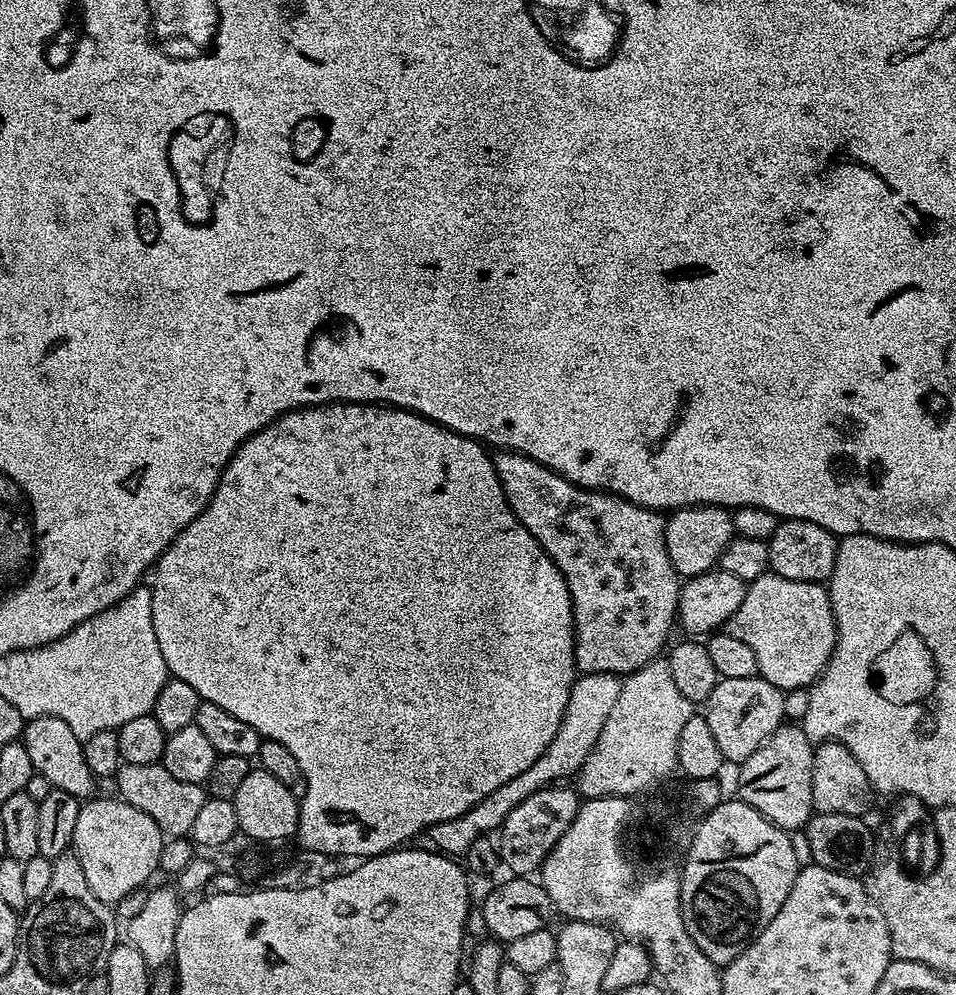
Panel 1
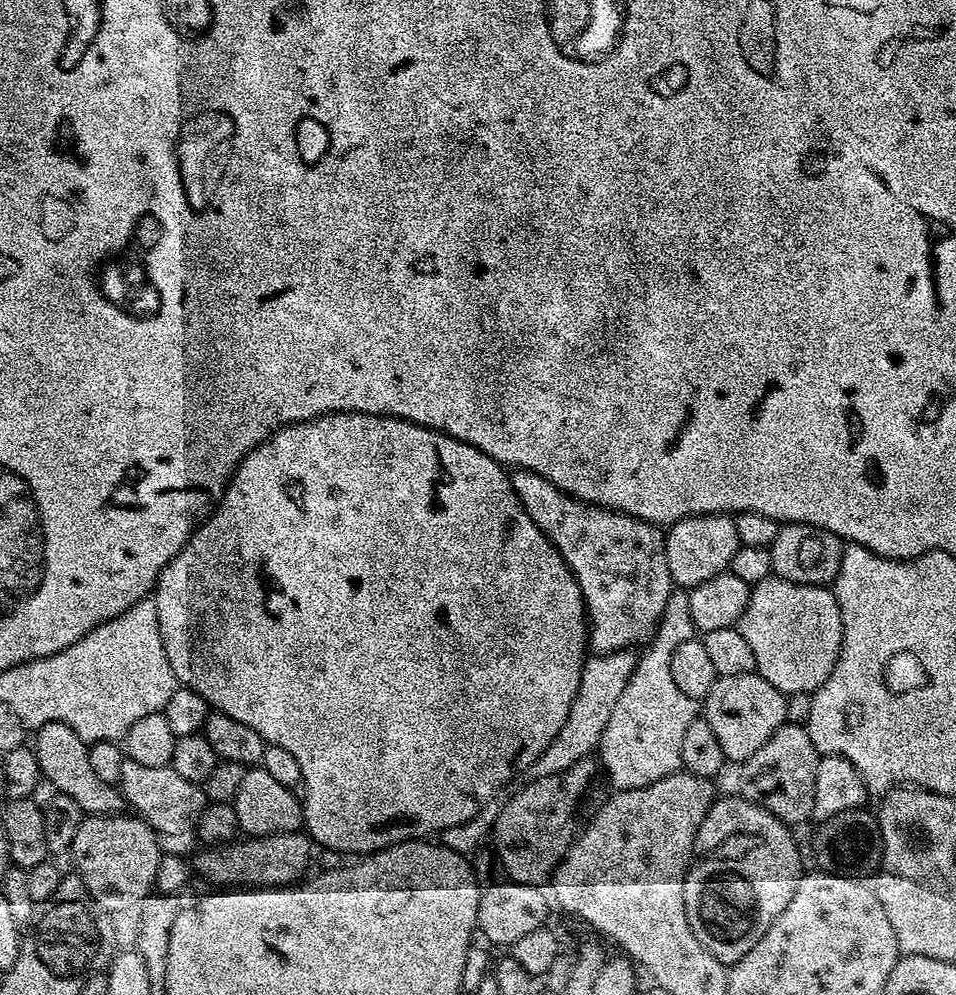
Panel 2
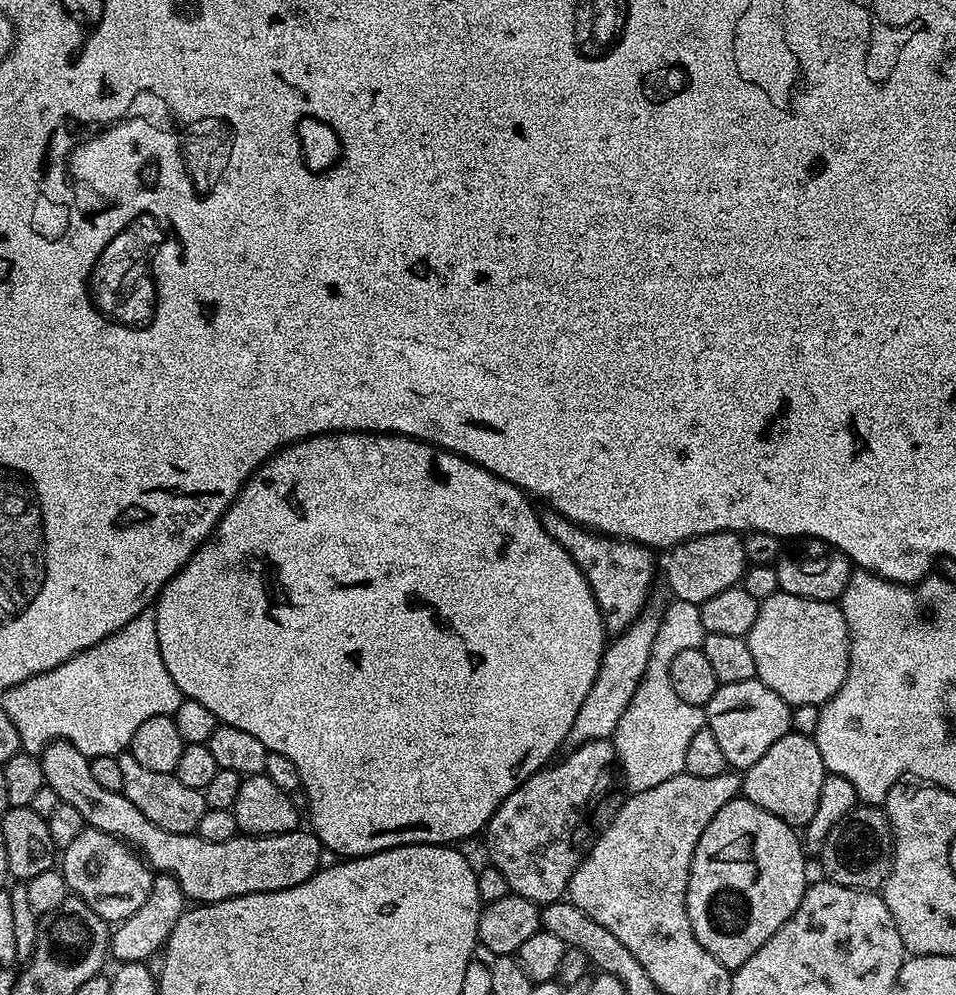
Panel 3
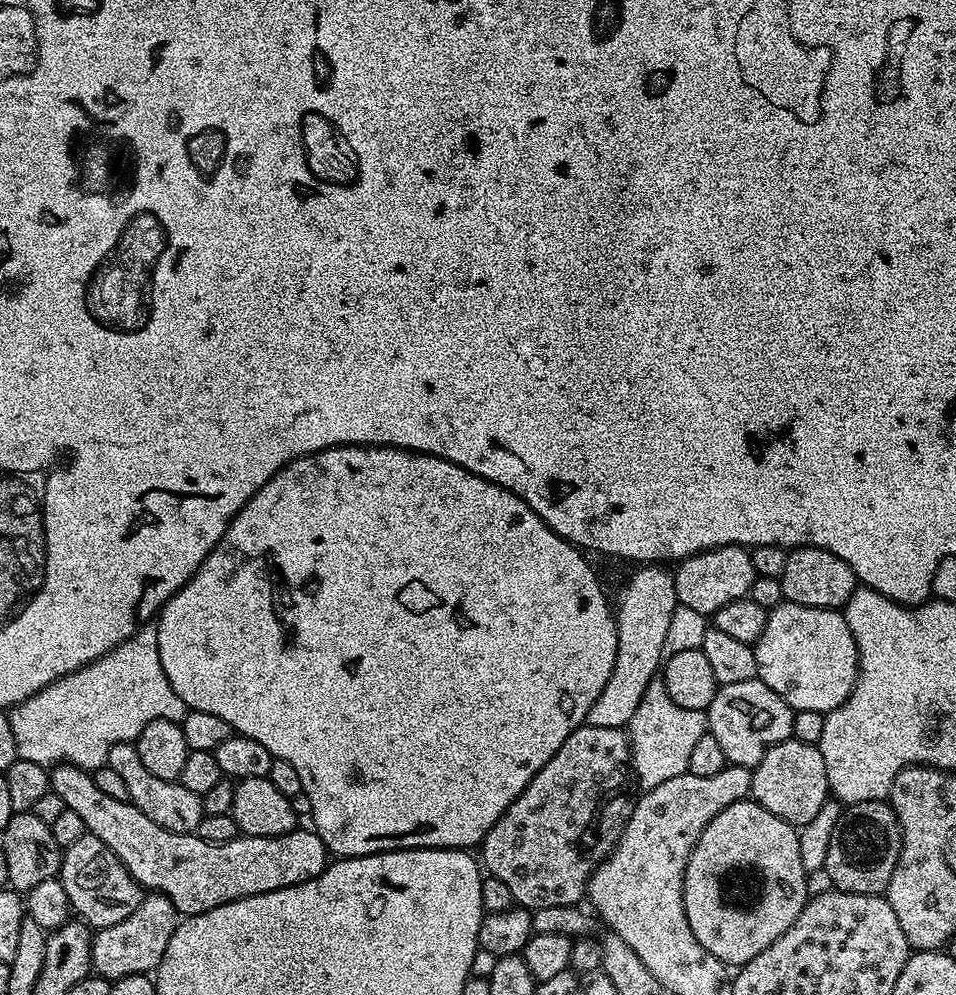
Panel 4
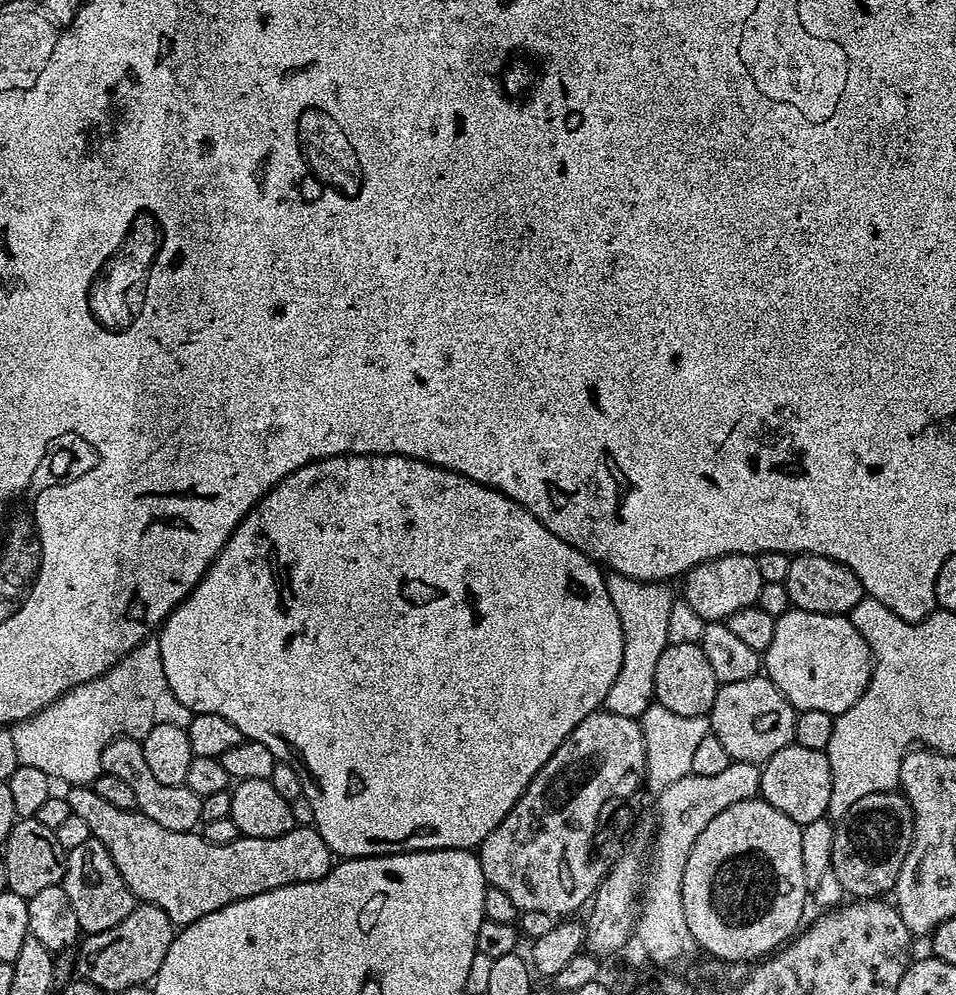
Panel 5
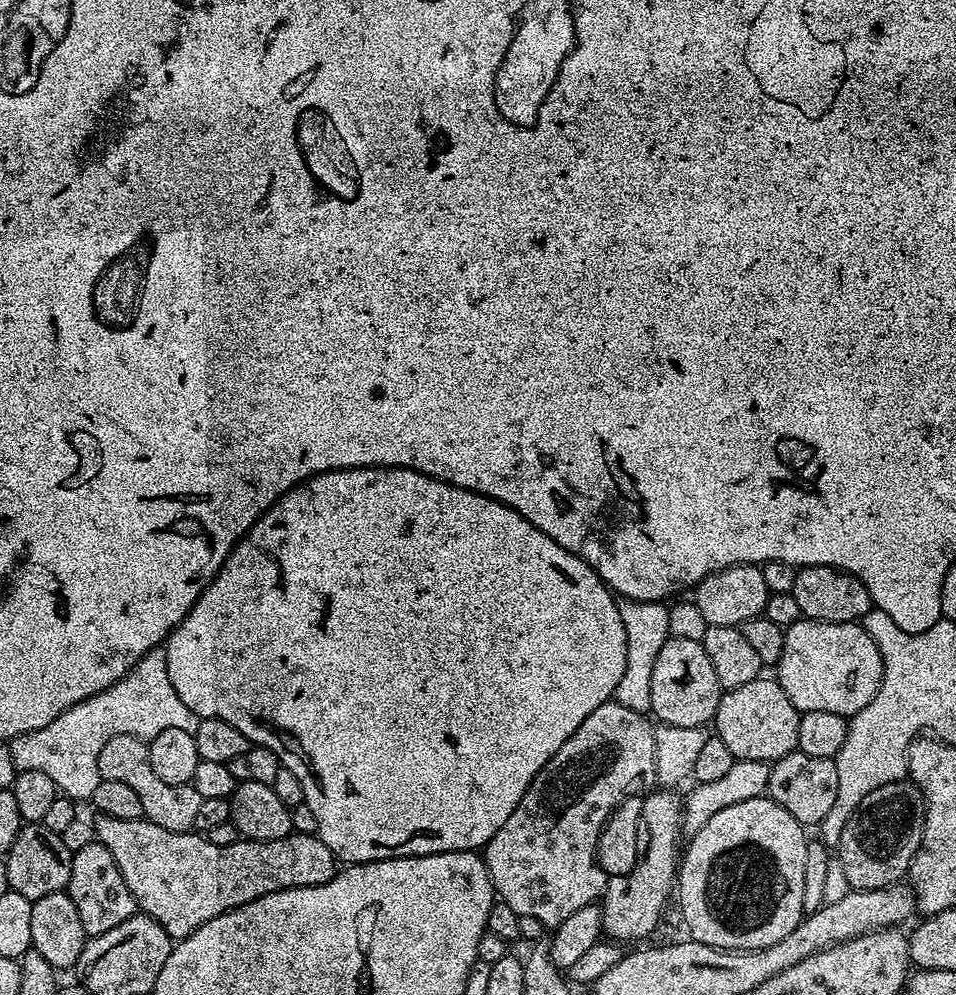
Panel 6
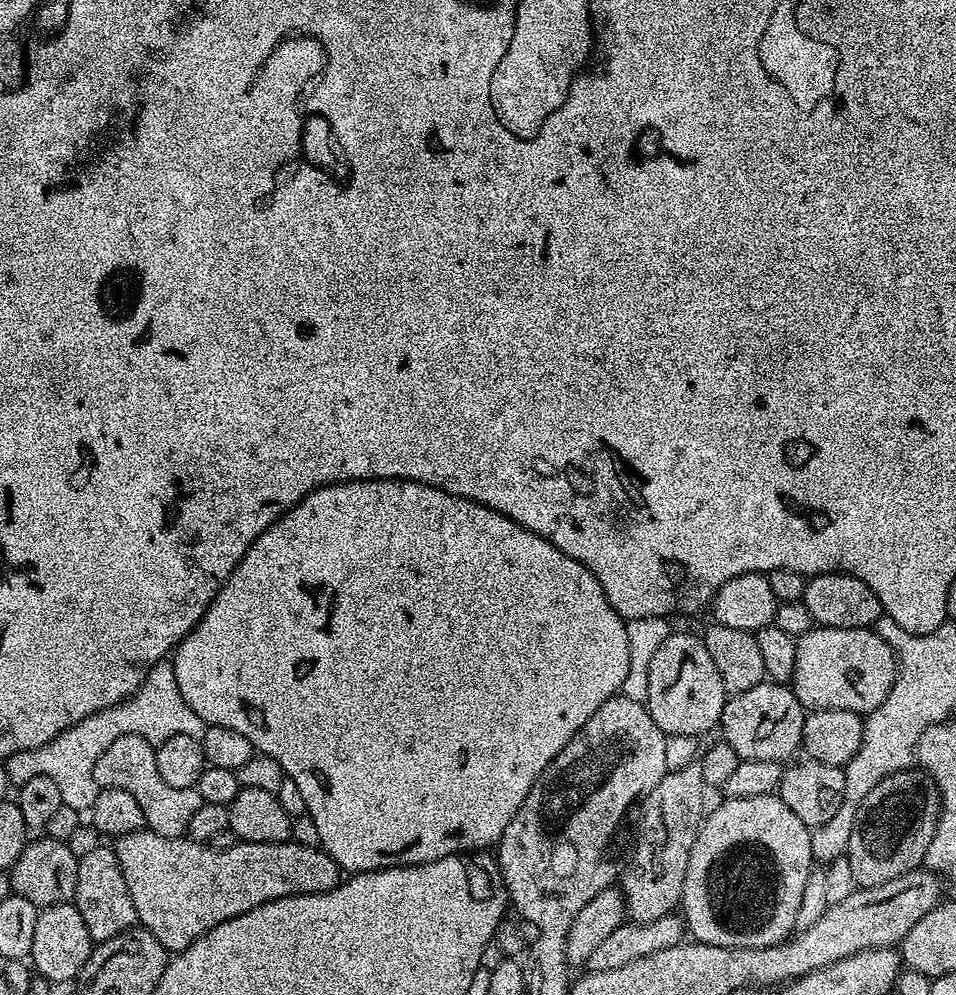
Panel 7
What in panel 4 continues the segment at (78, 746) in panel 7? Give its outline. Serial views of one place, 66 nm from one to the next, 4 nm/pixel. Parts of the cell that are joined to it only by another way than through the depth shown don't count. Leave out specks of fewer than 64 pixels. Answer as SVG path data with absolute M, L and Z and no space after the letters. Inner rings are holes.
M144 622L136 635L124 640L117 648L111 648L102 658L79 668L69 676L47 684L38 694L16 704L7 713L10 730L14 730L16 755L26 762L38 762L45 766L73 764L85 770L105 767L108 755L115 744L131 744L155 720L184 719L186 709L182 698L174 694L166 670L162 670L162 658L158 658L158 630L155 623Z

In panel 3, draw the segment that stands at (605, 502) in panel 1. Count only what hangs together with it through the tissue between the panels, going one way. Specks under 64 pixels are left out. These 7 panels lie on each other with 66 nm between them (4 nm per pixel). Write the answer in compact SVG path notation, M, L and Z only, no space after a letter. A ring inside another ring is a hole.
M551 510L545 513L542 516L544 529L572 555L586 582L590 582L590 590L604 616L605 629L609 633L619 634L629 628L645 611L644 603L647 602L648 591L652 588L652 575L658 572L658 560L656 564L652 557L655 556L653 549L632 540L591 532Z

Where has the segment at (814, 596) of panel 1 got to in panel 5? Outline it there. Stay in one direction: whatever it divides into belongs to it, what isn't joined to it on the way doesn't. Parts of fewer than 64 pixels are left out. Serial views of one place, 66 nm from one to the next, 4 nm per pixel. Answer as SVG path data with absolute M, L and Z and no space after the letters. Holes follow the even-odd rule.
M794 607L776 617L774 639L762 653L762 668L771 680L772 687L779 690L797 712L822 710L833 718L850 710L850 706L854 706L858 698L862 698L872 677L872 666L870 646L866 638L858 634L858 630L847 615L814 614L810 610Z

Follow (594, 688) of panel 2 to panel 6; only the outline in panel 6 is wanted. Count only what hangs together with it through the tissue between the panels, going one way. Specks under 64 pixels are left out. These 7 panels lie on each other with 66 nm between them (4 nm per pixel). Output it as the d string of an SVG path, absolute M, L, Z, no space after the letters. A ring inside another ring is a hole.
M624 600L620 604L622 626L626 626L626 674L622 674L622 682L618 682L615 703L626 706L635 712L647 713L652 707L650 702L650 677L654 675L654 658L658 658L658 650L670 638L668 623L669 605L658 600Z

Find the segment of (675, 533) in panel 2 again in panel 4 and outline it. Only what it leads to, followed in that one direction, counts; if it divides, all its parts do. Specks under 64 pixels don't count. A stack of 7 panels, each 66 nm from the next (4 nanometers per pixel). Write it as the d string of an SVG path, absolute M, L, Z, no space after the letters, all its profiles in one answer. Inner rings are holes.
M727 544L721 548L711 548L679 561L674 568L674 586L679 603L698 610L706 618L717 612L726 602L745 599L752 591L752 583L758 573L752 553L739 544Z

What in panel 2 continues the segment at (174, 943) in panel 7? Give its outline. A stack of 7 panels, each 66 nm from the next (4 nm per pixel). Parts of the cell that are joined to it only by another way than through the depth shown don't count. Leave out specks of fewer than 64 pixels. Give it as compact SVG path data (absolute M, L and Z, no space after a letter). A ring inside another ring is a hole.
M50 722L35 729L34 736L36 736L34 751L38 758L41 777L53 783L59 795L74 798L74 802L78 802L78 806L85 814L93 816L116 814L125 807L119 787L102 782L102 778L95 776L94 769L90 767L88 745L82 738L78 738L78 734L74 734L70 726L62 722ZM303 831L287 832L277 836L262 836L259 838L248 838L241 842L233 843L231 846L216 846L211 850L204 850L204 853L194 860L194 872L204 880L216 884L212 886L255 886L260 890L269 888L283 888L295 885L305 879L304 871L308 868L308 863L312 860L312 848L314 844Z

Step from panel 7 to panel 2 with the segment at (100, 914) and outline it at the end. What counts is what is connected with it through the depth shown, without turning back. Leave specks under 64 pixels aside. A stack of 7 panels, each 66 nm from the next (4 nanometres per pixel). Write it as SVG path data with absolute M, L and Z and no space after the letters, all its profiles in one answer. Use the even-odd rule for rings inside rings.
M109 814L106 816L89 815L78 826L78 834L74 834L74 842L70 849L72 864L75 875L82 878L90 898L109 914L124 912L127 908L135 909L141 903L140 899L149 891L153 891L158 874L158 862L162 855L160 843L161 837L148 825L145 820L141 820L135 814Z

